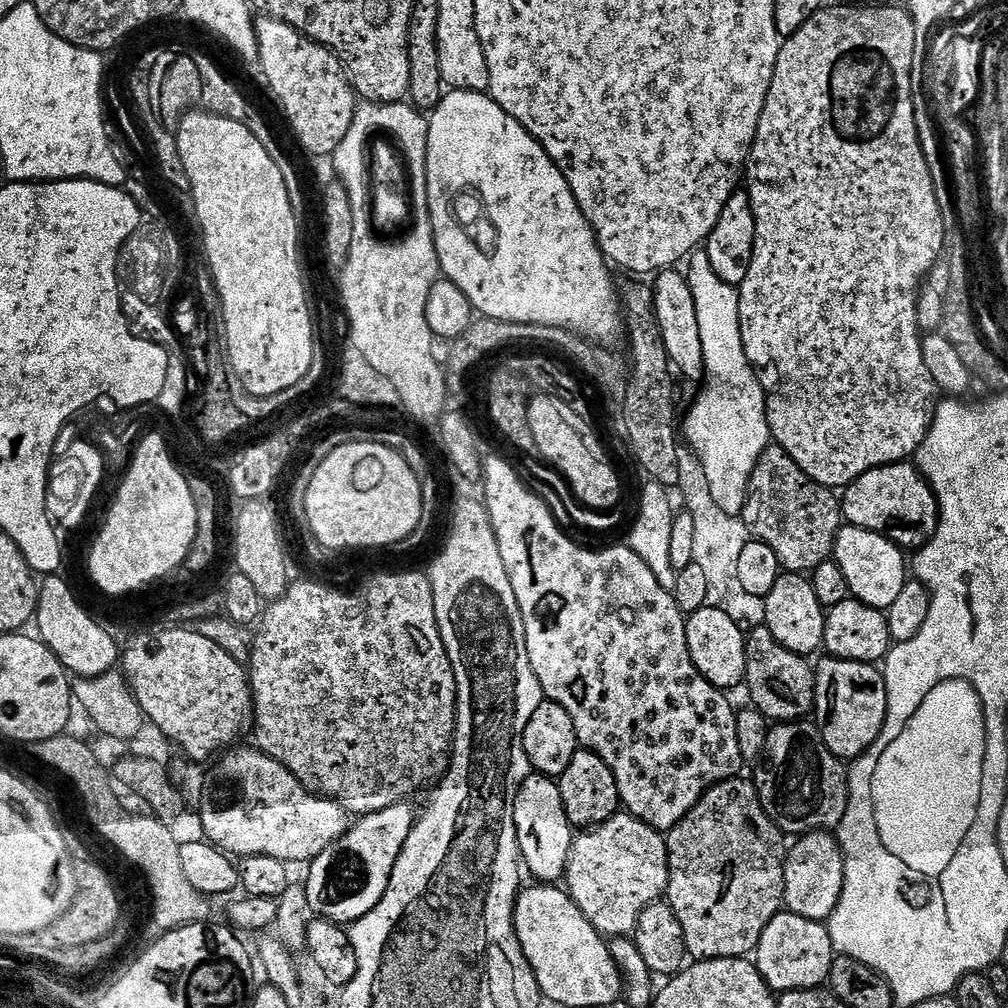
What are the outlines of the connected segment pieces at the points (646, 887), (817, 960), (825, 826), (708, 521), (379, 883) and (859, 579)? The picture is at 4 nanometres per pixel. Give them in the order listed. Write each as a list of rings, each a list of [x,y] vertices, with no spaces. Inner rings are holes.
[[[617,814],[611,816],[605,824],[597,824],[596,827],[581,831],[579,835],[573,839],[572,850],[568,853],[568,870],[566,873],[566,891],[571,896],[573,902],[578,906],[578,910],[582,910],[582,914],[586,914],[586,918],[597,928],[601,936],[611,938],[616,936],[631,937],[636,931],[636,923],[642,914],[642,910],[646,910],[646,906],[657,903],[668,891],[668,841],[655,828],[650,827],[644,820],[639,820],[637,816],[631,814]]]
[[[781,910],[768,923],[766,930],[762,930],[762,938],[758,942],[754,953],[756,969],[760,971],[764,981],[767,982],[769,988],[776,994],[819,989],[827,981],[830,970],[832,969],[833,959],[834,949],[827,927],[819,920],[799,917],[798,914],[787,910]]]
[[[807,719],[777,723],[768,733],[763,757],[759,761],[754,783],[766,814],[782,830],[805,834],[839,829],[848,809],[848,768],[826,746],[819,727]]]
[[[680,442],[677,449],[678,469],[680,470],[679,487],[686,496],[685,511],[692,514],[695,527],[693,563],[702,567],[707,575],[709,599],[717,608],[728,613],[731,620],[750,628],[763,625],[766,621],[765,599],[752,595],[745,590],[736,570],[742,550],[747,546],[750,533],[741,517],[730,516],[716,502],[710,491],[705,467],[702,466],[699,453],[691,444]]]
[[[401,802],[386,806],[386,810],[359,817],[347,834],[326,846],[322,854],[310,861],[305,890],[317,917],[350,926],[382,902],[382,894],[386,894],[390,886],[390,874],[394,874],[394,862],[398,862],[398,854],[402,854],[402,846],[406,838],[410,838],[418,819],[418,812],[410,805]]]
[[[844,526],[836,535],[834,561],[845,575],[849,593],[872,608],[887,610],[894,606],[902,586],[910,579],[910,568],[904,565],[904,556],[905,549],[889,540],[883,532]]]

